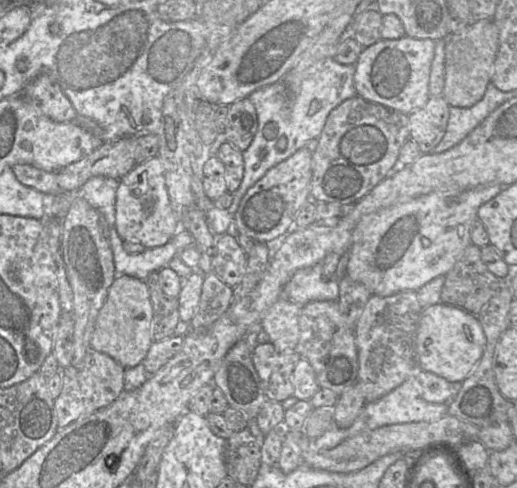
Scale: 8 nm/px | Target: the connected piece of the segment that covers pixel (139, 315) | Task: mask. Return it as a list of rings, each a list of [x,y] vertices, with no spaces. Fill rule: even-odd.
[[[116,275],[98,313],[90,346],[110,356],[125,369],[135,367],[143,362],[153,342],[152,315],[153,308],[146,281],[128,275]]]

